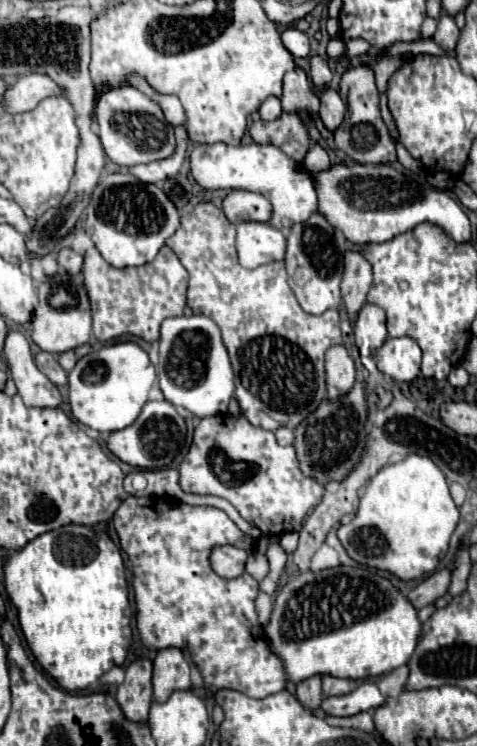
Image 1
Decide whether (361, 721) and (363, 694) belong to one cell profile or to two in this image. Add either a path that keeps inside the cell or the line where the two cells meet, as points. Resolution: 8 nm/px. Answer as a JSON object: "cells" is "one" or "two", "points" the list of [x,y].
{"cells":"two","points":[[322,714],[333,715],[336,717],[351,717],[352,715],[356,715],[356,713],[372,711]]}

